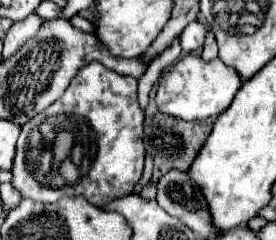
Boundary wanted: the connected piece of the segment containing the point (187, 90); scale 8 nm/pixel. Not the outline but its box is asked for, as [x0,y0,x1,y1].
[157,55,241,121]

